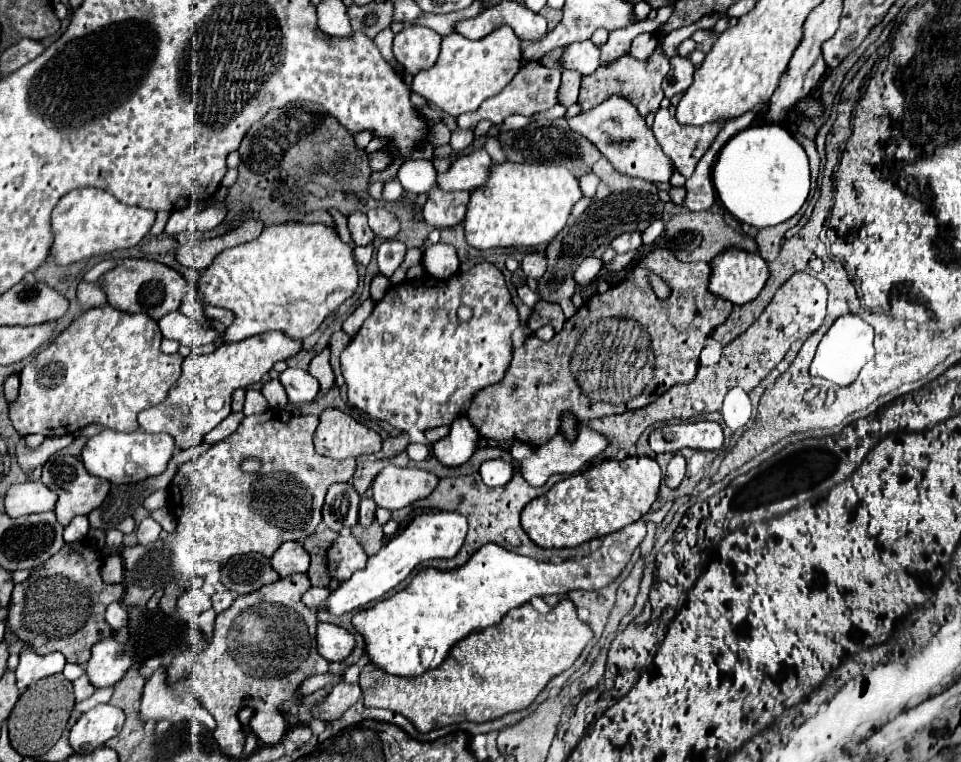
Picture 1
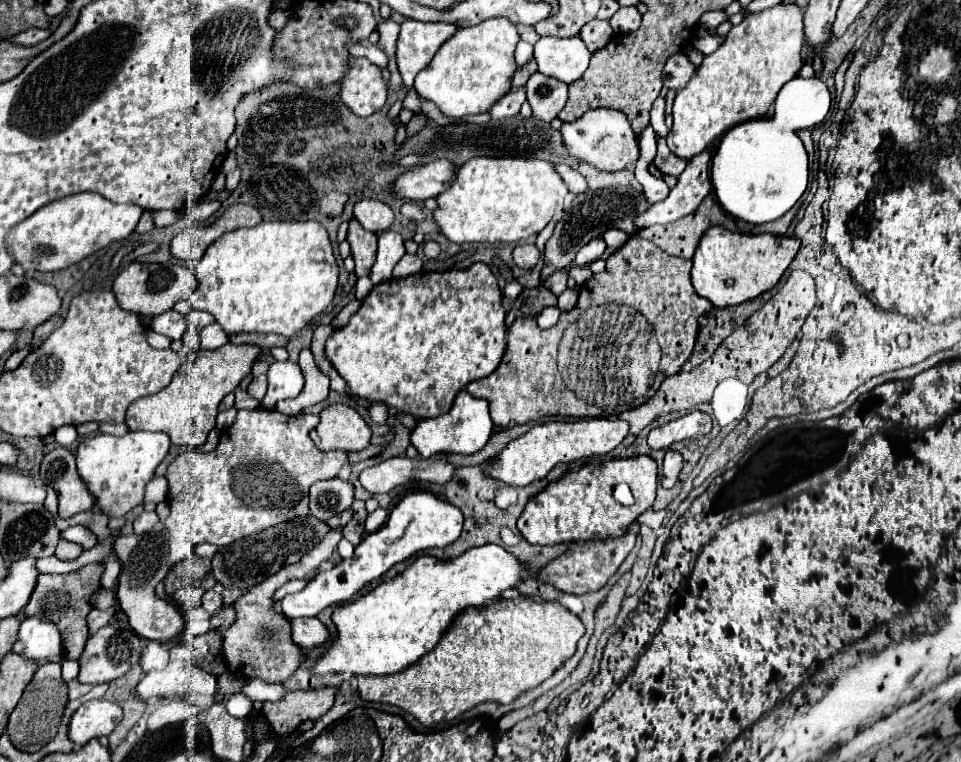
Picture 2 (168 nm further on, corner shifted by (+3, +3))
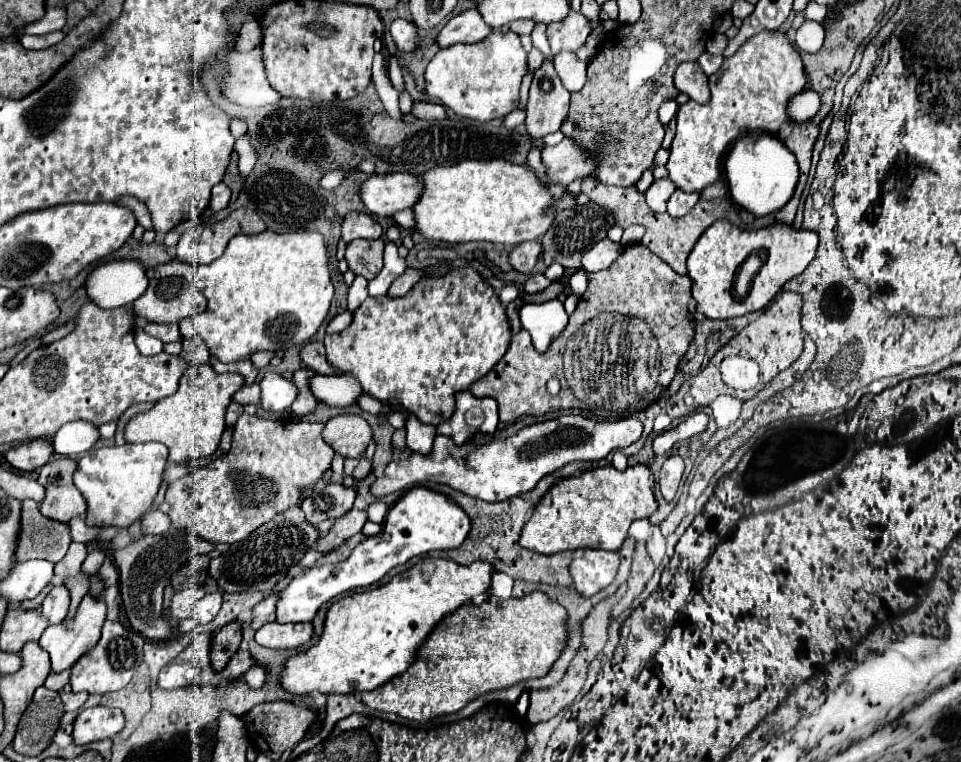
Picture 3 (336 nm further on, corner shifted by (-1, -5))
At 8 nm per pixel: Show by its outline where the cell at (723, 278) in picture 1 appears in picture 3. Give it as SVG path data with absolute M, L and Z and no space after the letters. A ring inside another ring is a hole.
M725 219L715 221L707 233L699 237L687 259L687 275L693 281L691 293L697 301L697 311L709 319L731 319L765 309L789 279L801 275L807 269L815 257L815 251L817 233L809 229L793 229L791 225L787 227L783 223L773 223L757 231L741 231L737 225L731 225ZM757 251L765 251L763 267L753 277L749 293L743 299L737 299L733 291L737 271L741 263Z

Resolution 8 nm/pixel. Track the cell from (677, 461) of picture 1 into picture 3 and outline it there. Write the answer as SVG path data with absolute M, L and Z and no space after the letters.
M671 455L663 463L661 473L659 473L659 487L661 487L665 501L669 501L669 503L673 501L679 481L681 481L681 475L683 475L683 459L679 455Z

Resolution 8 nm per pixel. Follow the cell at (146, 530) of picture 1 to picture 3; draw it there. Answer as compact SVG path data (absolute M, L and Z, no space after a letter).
M151 509L143 515L141 519L141 531L143 535L161 535L171 527L171 521L165 513L161 513L159 509Z

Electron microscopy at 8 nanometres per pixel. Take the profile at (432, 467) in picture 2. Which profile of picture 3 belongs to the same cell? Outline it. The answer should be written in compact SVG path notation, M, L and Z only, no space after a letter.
M569 413L549 421L533 423L507 439L491 439L483 445L473 441L457 445L451 437L439 435L435 437L429 455L411 453L407 459L391 461L385 469L385 475L373 483L371 493L375 497L385 497L417 483L443 483L483 501L505 501L531 491L541 477L561 469L571 461L595 461L607 457L613 449L625 449L635 443L641 433L643 423L637 417L595 421L577 413Z

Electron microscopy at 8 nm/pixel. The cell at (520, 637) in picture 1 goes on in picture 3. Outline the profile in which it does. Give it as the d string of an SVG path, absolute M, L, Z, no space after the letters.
M531 591L521 599L509 597L501 601L499 597L489 597L481 607L473 603L465 603L451 615L445 615L439 621L439 625L433 627L427 639L419 645L417 657L407 669L407 673L393 677L391 681L387 681L385 685L373 691L361 693L363 703L375 711L395 713L405 719L418 722L427 722L445 713L457 713L469 701L473 701L475 697L487 691L511 687L523 679L547 675L551 665L561 655L561 649L565 647L565 639L567 639L565 621L567 621L567 611L557 601L551 601L543 591Z

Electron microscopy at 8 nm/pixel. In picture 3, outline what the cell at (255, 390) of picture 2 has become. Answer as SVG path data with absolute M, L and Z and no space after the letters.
M259 383L243 385L239 391L233 393L233 401L247 405L247 403L259 403Z

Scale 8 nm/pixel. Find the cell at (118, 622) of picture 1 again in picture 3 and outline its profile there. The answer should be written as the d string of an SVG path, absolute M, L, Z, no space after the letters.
M87 593L83 597L83 601L79 603L73 619L65 619L65 621L61 621L57 625L49 625L45 629L39 643L51 655L51 673L63 673L63 671L71 669L81 655L85 655L87 651L91 651L97 645L97 641L101 637L101 627L105 623L105 611L107 611L105 601L91 597L91 593Z

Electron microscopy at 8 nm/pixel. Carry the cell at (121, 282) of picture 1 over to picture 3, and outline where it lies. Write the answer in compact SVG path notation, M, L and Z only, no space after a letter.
M169 261L157 265L155 269L149 269L149 289L133 303L135 315L151 323L179 323L185 317L197 317L199 313L203 313L207 299L203 297L203 293L199 293L199 289L191 285L193 273L195 267L187 265L185 261Z

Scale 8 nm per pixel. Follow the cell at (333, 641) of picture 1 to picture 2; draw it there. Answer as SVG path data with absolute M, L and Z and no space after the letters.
M317 617L293 619L291 625L293 625L295 643L301 645L303 649L323 647L329 641L329 631L327 631L327 627Z

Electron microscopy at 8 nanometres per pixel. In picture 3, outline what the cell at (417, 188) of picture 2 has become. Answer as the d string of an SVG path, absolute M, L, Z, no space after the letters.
M375 173L367 181L361 183L359 197L371 215L391 217L393 213L397 213L401 209L409 209L419 199L419 189L421 189L419 179L411 173L385 173L385 175Z

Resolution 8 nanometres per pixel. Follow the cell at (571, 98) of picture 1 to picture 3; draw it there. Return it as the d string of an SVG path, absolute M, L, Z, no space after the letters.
M545 59L543 65L535 71L529 103L525 107L525 127L533 141L545 137L547 133L559 131L561 123L567 117L569 109L569 91L563 87L553 61Z

